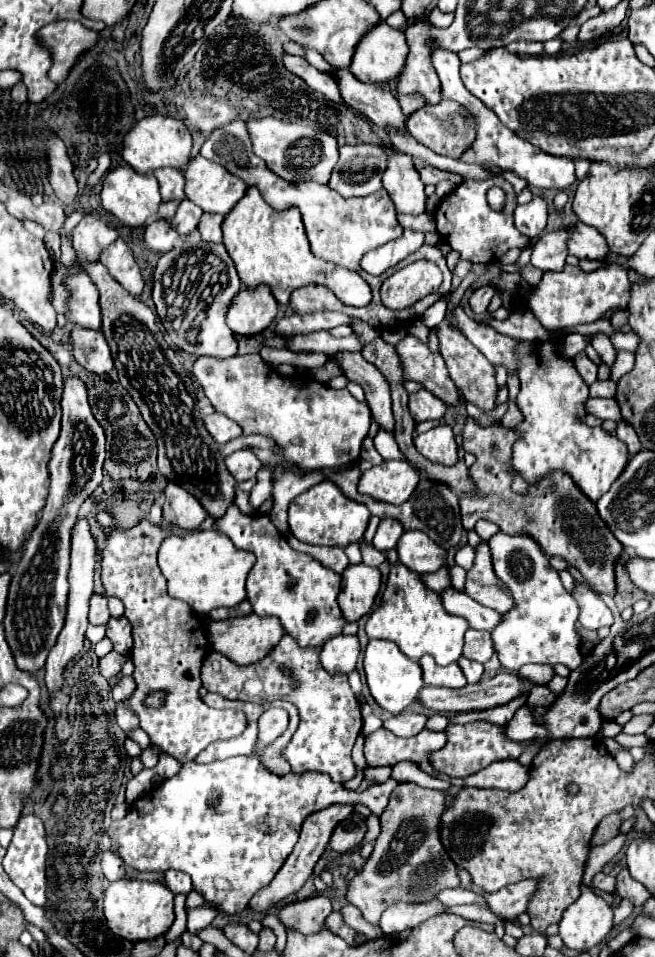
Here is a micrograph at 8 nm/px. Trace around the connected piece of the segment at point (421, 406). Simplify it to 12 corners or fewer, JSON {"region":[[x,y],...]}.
{"region":[[429,391],[409,395],[415,423],[443,419],[447,405]]}

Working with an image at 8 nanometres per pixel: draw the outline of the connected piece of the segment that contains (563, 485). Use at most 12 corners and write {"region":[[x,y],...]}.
{"region":[[467,419],[463,449],[483,497],[461,497],[479,519],[527,533],[615,595],[621,543],[591,503],[553,473],[511,491],[515,431]]}

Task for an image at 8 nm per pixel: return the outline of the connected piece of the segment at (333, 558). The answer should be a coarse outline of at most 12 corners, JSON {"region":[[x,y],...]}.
{"region":[[287,539],[295,551],[307,553],[335,573],[343,573],[349,559],[343,549],[325,549]]}

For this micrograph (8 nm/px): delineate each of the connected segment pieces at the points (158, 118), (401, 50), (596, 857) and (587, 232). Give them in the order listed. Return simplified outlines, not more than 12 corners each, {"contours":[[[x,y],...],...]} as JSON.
{"contours":[[[163,115],[141,119],[123,141],[137,171],[181,169],[191,133]],[[377,25],[349,71],[363,83],[389,83],[407,59],[405,35]],[[625,835],[605,845],[593,845],[585,861],[583,883],[591,887],[591,877],[617,855]],[[577,221],[571,255],[603,261],[609,245],[597,229]]]}

